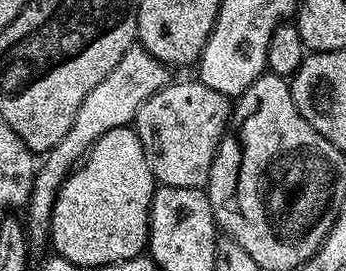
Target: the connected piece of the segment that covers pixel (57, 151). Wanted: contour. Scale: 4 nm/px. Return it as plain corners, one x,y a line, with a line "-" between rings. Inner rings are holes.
139,42
133,44
130,50
126,50
126,54
122,54
118,66
114,66
114,70
110,70
110,74
106,74
106,78
102,78
102,82
98,82
98,86
94,86
94,90
90,90
90,94
86,94
86,98
82,98
82,106
78,106
78,114
74,114
74,122
70,122
70,130
66,130
66,134
62,136
62,142
55,144
39,161
36,177
32,183
32,192
26,201
29,220
27,223
29,225
31,225
30,223
47,225
51,221
56,192
63,186
65,178
72,173
77,163
87,156
89,150
94,146
94,142
98,138
102,138
102,134
106,134
106,130
129,127
135,121
142,102
146,102
146,98
150,98
158,90
166,87
167,84
173,83
174,76
171,74
173,75
169,65
160,60
155,60

